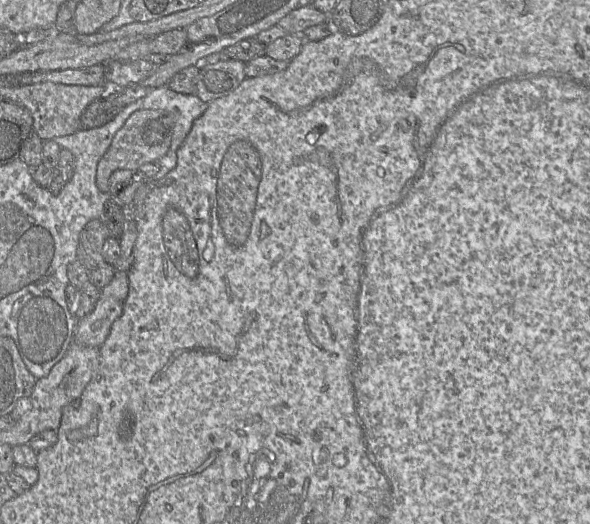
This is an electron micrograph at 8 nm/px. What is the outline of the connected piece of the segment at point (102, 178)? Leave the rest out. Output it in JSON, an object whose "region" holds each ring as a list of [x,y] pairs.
{"region":[[[143,109],[135,111],[117,131],[108,150],[99,160],[96,185],[102,194],[109,192],[109,179],[116,170],[138,171],[145,163],[153,163],[162,158],[170,149],[172,135],[177,120],[177,112]]]}

